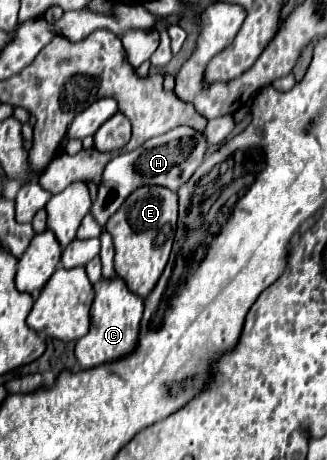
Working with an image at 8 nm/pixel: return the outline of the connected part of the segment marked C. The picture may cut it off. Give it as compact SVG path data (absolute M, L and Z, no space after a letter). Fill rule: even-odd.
M101 233L99 239L101 239L101 253L99 253L101 261L99 261L99 257L95 257L85 267L91 283L95 283L95 301L91 307L91 329L75 345L75 357L81 365L81 369L93 369L97 365L111 363L111 361L117 361L117 359L133 353L133 347L137 347L137 341L139 341L139 321L143 315L143 299L137 297L135 293L131 293L127 289L127 285L119 277L115 277L115 269L113 269L115 249L111 243L111 235ZM101 263L103 263L103 277L105 277L103 281L99 281L101 279Z

